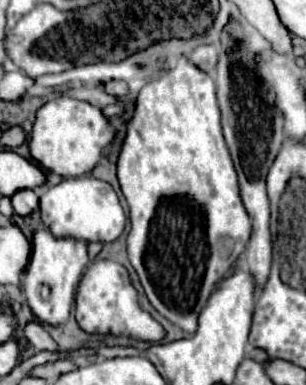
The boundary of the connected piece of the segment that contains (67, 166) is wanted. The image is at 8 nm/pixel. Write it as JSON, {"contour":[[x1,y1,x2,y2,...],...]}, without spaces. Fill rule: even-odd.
{"contour":[[61,96,45,102,37,110,27,144,31,158,41,168,65,178,81,178,85,174,91,174,91,170,99,166,103,152,111,146,113,138,115,130,111,128,111,122,101,108,69,96]]}

